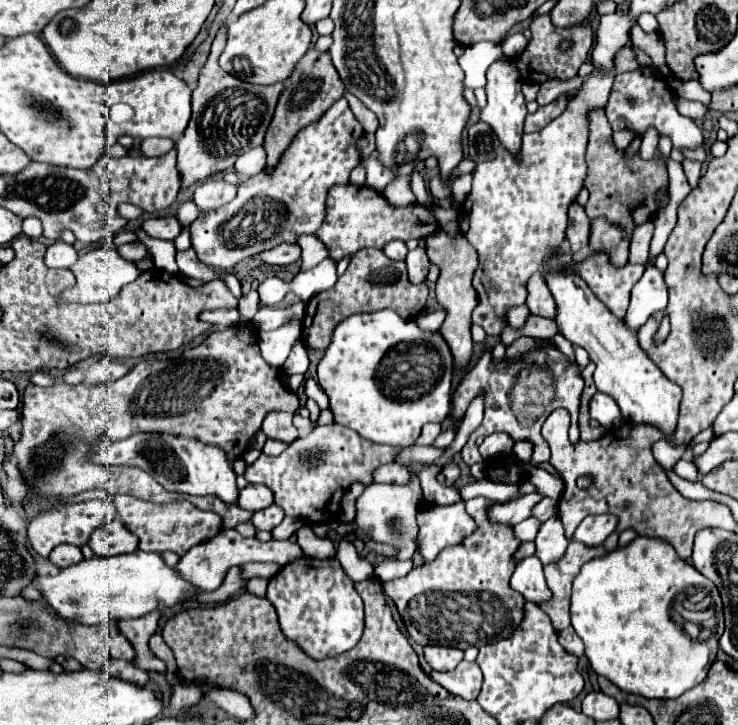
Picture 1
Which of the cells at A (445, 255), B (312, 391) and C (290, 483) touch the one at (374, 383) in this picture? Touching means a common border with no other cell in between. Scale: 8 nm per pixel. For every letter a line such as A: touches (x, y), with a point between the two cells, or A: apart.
A: touches (449, 349)
B: touches (323, 392)
C: touches (366, 438)

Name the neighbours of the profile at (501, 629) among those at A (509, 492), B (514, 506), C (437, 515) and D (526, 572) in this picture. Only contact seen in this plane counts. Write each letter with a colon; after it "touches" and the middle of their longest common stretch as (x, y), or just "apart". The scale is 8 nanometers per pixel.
A: touches (480, 496)
B: touches (492, 522)
C: touches (465, 537)
D: touches (512, 588)

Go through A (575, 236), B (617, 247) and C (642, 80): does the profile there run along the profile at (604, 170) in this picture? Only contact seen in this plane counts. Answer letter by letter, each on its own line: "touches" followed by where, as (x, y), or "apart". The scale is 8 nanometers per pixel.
A: touches (586, 213)
B: touches (612, 223)
C: touches (607, 121)

